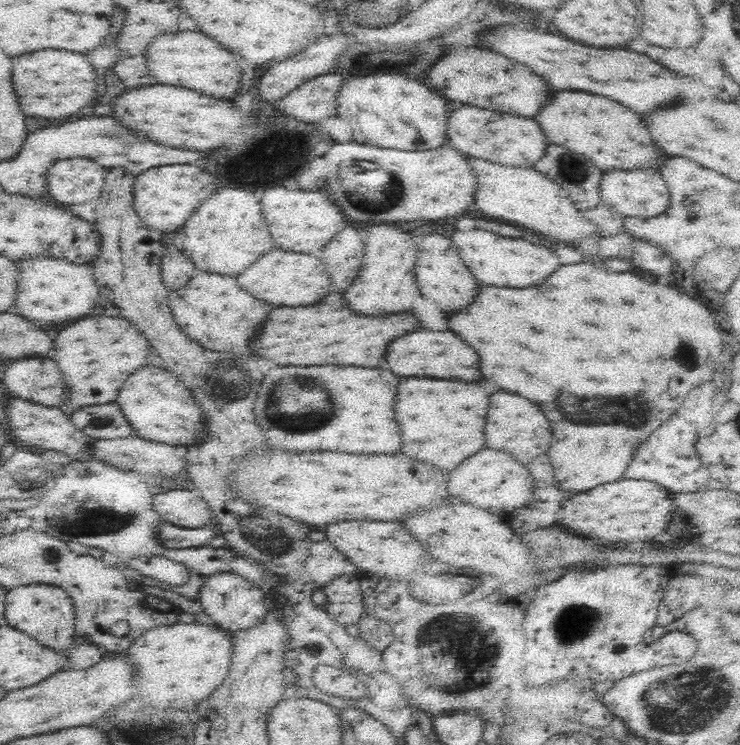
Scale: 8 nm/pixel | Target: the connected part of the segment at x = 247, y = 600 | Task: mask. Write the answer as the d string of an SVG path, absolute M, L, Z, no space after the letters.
M232 571L213 572L210 576L205 576L191 608L194 610L193 615L201 619L208 618L211 624L229 633L258 624L258 619L266 612L259 587Z

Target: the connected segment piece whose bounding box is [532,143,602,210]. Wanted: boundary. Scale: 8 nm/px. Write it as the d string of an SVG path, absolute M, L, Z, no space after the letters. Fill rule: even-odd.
M548 143L542 158L532 165L532 169L554 181L580 210L601 202L599 184L602 171L582 154Z

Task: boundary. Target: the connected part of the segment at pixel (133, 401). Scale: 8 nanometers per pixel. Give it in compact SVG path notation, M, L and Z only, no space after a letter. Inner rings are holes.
M152 359L126 376L111 402L118 406L131 430L140 438L165 444L178 452L185 452L194 444L198 446L204 438L206 423L200 405L168 369Z

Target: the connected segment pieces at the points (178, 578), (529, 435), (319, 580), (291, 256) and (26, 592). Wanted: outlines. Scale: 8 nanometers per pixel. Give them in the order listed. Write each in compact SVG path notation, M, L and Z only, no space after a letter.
M146 555L132 560L130 567L136 569L141 575L164 582L166 588L168 586L180 587L190 582L188 569L183 564L158 555Z
M496 390L494 394L488 396L488 414L486 414L486 426L484 426L484 436L486 436L486 446L504 450L506 454L532 454L530 460L524 460L522 463L539 465L538 457L543 450L542 438L546 428L546 420L542 418L540 410L530 404L530 400L520 398L518 394L510 394L506 390Z
M325 538L312 546L308 542L305 545L310 547L310 556L304 562L304 570L313 586L325 585L338 576L355 576L359 573L358 568L348 562Z
M272 248L262 254L256 262L238 274L238 284L246 288L252 296L266 300L270 306L292 307L316 304L324 294L328 294L328 278L322 272L319 257L312 254L298 254L283 248Z
M29 584L6 591L4 625L38 641L38 645L50 648L58 654L66 654L75 637L76 616L69 596L59 588L45 584Z

